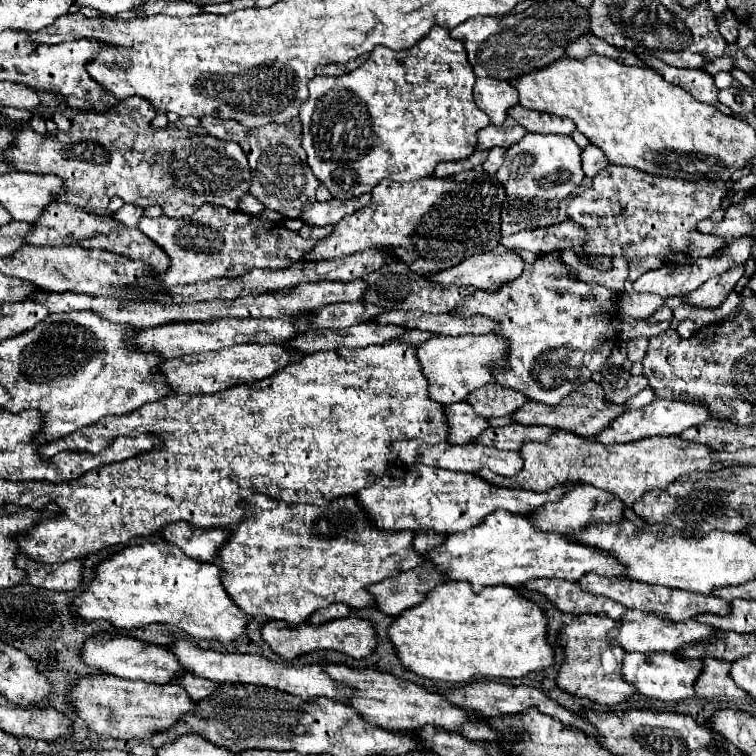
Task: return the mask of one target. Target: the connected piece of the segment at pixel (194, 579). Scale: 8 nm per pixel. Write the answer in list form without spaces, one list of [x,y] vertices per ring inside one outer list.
[[[169,541],[131,545],[111,555],[103,563],[99,563],[97,577],[91,581],[87,591],[83,591],[81,597],[73,601],[71,611],[85,621],[105,619],[119,629],[139,629],[151,623],[175,625],[195,639],[219,641],[223,645],[229,645],[237,637],[247,633],[249,617],[243,613],[243,609],[237,609],[235,601],[223,589],[221,577],[223,577],[223,569],[219,569],[219,565],[195,561],[193,557],[187,557],[179,547],[171,545]]]

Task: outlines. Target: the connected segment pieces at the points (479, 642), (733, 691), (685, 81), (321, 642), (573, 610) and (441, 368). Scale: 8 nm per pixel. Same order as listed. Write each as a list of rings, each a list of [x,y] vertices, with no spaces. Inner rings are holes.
[[[445,581],[427,599],[403,611],[389,627],[391,643],[405,669],[437,681],[463,683],[473,677],[517,679],[555,663],[547,639],[545,611],[509,585],[475,593],[467,581]]]
[[[703,659],[703,673],[695,683],[697,697],[715,699],[715,697],[731,697],[731,699],[745,699],[749,701],[747,693],[743,693],[731,681],[731,663],[719,659]]]
[[[639,55],[649,67],[653,67],[655,71],[659,71],[667,81],[687,89],[697,101],[703,101],[703,103],[719,103],[717,99],[717,93],[719,93],[719,87],[715,85],[713,81],[713,75],[709,75],[707,71],[703,69],[675,69],[655,57],[649,57],[649,55]]]
[[[347,617],[347,619],[335,619],[335,621],[327,621],[327,623],[321,623],[321,625],[309,625],[309,623],[303,623],[303,625],[287,625],[285,621],[269,621],[265,627],[263,627],[263,639],[267,641],[267,645],[281,657],[285,659],[293,659],[297,655],[303,655],[303,653],[311,653],[311,651],[317,651],[317,649],[333,649],[333,651],[341,651],[349,657],[355,657],[355,659],[363,659],[363,657],[369,657],[371,653],[375,653],[377,649],[377,629],[371,621],[367,619],[361,619],[361,617]]]
[[[531,579],[523,585],[523,589],[541,591],[549,601],[553,601],[563,613],[583,615],[583,613],[605,613],[611,619],[619,621],[619,617],[627,611],[625,605],[611,601],[609,597],[599,597],[581,589],[577,581],[563,579]]]
[[[497,333],[489,335],[459,335],[447,337],[437,335],[417,347],[417,357],[421,361],[423,373],[429,379],[429,395],[431,399],[451,405],[455,401],[467,401],[467,395],[475,389],[489,385],[495,381],[493,369],[503,369],[507,365],[507,337],[499,337]]]

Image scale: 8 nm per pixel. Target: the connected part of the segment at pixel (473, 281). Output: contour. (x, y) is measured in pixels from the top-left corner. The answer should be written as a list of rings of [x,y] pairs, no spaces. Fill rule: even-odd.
[[[517,251],[481,253],[461,261],[459,265],[439,271],[431,279],[441,285],[473,285],[477,289],[497,289],[501,283],[513,281],[523,273],[525,259]]]

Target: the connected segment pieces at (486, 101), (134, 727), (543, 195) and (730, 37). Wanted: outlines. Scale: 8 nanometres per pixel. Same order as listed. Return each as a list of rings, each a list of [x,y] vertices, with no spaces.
[[[487,77],[475,83],[475,103],[491,117],[491,125],[503,125],[509,107],[519,103],[519,95],[509,81],[487,81]]]
[[[85,675],[77,685],[69,689],[67,701],[75,713],[87,723],[87,729],[95,735],[113,739],[147,739],[151,733],[163,731],[179,721],[185,713],[193,713],[193,701],[185,689],[177,683],[147,683],[129,681],[115,675]]]
[[[527,133],[519,143],[507,149],[505,163],[499,167],[495,177],[505,187],[507,195],[563,201],[573,195],[585,179],[581,169],[581,149],[569,135]]]
[[[725,9],[719,17],[717,17],[717,25],[721,35],[727,39],[727,43],[735,43],[737,35],[739,35],[739,21],[735,19],[735,15],[731,13],[731,9]]]

